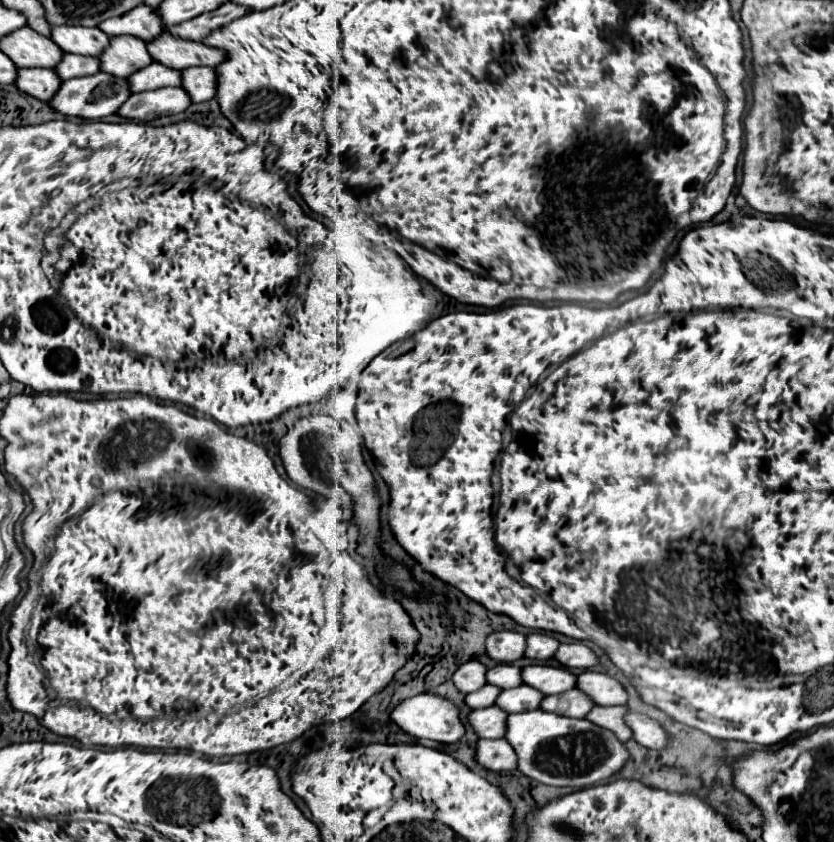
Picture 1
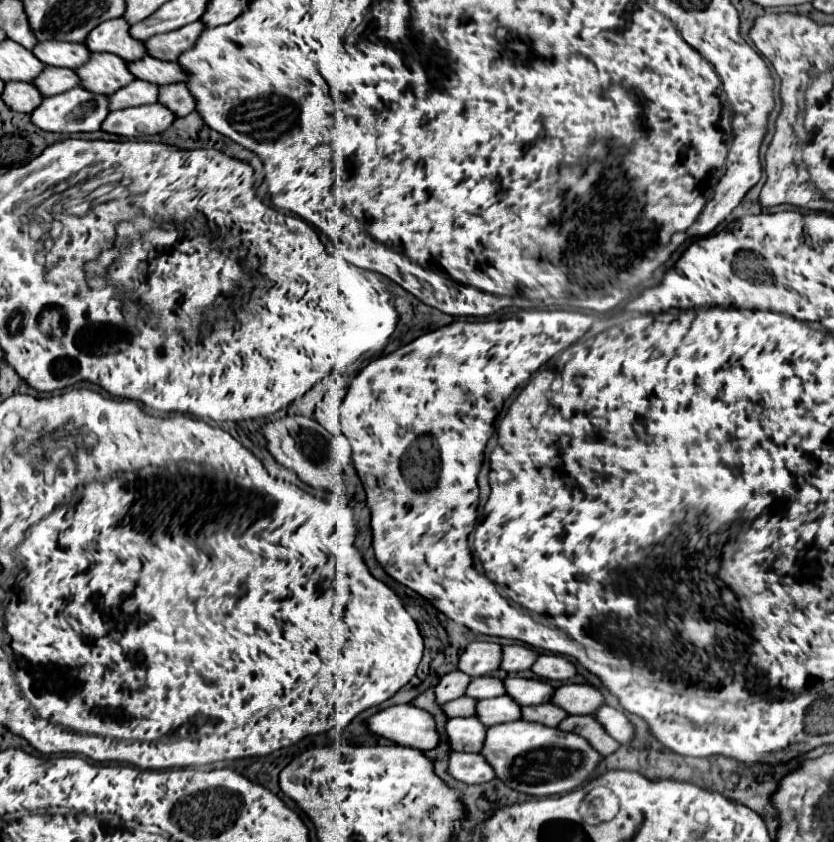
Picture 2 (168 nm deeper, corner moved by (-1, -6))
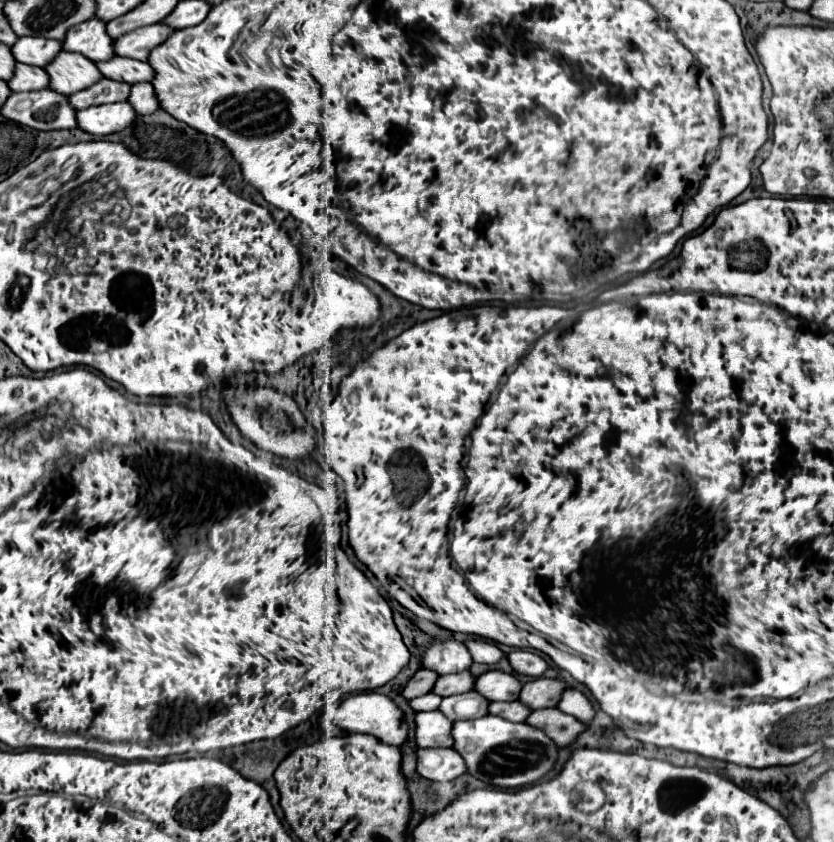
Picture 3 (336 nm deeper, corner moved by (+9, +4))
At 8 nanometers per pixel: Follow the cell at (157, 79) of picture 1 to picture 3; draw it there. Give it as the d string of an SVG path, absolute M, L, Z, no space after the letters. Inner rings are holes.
M102 78L102 82L96 82L94 86L70 96L70 102L74 102L76 110L96 106L96 104L108 104L108 102L124 102L130 96L130 84L120 80Z

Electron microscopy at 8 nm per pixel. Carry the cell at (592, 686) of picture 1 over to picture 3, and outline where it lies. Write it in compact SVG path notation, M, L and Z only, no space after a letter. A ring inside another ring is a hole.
M536 678L532 682L526 682L520 694L520 702L526 702L532 710L536 708L550 708L558 706L562 692L566 690L566 682L562 680L550 680L550 678Z

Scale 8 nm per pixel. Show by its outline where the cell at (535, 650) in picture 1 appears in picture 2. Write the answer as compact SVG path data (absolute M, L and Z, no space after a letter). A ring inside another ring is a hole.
M520 644L502 646L500 668L506 672L522 672L522 670L528 670L536 658L538 654L526 646L520 646Z

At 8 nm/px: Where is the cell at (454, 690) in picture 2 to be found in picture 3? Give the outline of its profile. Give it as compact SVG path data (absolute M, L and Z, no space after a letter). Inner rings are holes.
M422 668L422 670L418 670L418 672L414 674L414 678L410 678L410 682L406 684L404 696L406 696L408 700L418 698L418 696L424 696L424 694L428 694L428 692L434 688L436 680L438 680L438 674L436 674L434 670Z

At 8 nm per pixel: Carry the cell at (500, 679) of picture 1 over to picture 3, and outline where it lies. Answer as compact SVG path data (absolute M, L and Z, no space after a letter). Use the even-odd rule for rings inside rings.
M464 670L464 672L456 672L456 674L446 674L446 676L440 676L438 682L434 684L434 694L440 694L440 696L452 696L452 694L462 694L462 692L470 692L474 690L474 682L476 678Z

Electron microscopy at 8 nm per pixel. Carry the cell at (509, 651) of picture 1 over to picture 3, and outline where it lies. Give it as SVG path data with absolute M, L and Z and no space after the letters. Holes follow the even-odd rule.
M454 638L446 642L434 642L424 654L424 668L436 670L438 674L452 674L458 670L468 670L472 662L474 660L466 644Z

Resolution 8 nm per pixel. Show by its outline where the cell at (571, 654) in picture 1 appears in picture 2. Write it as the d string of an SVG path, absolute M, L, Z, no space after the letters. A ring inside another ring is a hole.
M540 654L530 670L544 680L568 680L576 674L576 666L556 654Z

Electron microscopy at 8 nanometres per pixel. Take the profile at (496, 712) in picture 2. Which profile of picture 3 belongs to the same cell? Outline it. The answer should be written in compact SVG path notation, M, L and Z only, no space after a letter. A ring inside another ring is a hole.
M470 690L464 694L454 694L442 700L440 710L454 722L454 720L470 720L482 718L488 714L490 700L486 700L480 692Z

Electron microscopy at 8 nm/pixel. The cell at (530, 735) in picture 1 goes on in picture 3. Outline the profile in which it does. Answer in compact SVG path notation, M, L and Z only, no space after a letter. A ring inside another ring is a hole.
M494 714L478 720L454 722L452 736L456 740L454 748L466 760L468 774L502 788L518 788L542 780L548 772L554 770L560 750L544 730L526 722L508 722Z

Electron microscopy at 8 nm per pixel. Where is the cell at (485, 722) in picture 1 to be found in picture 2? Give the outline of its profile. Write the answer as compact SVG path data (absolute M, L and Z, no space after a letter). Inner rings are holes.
M450 718L446 722L446 736L456 752L480 752L484 744L486 726L476 718Z

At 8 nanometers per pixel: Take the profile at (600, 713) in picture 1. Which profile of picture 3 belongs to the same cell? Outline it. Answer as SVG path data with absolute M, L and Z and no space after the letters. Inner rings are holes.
M558 708L534 710L530 714L528 722L532 726L546 730L546 734L550 734L550 738L554 738L554 742L558 742L558 746L570 746L574 742L574 738L578 738L588 728L586 724L578 722L578 718L568 716L568 714L560 712Z

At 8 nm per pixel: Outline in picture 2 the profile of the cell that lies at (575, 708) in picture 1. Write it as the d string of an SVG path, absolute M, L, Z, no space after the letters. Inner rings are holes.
M546 702L540 706L526 706L522 708L522 718L524 720L536 720L540 724L548 724L548 726L556 726L562 718L566 716L564 710L560 710L558 706Z

